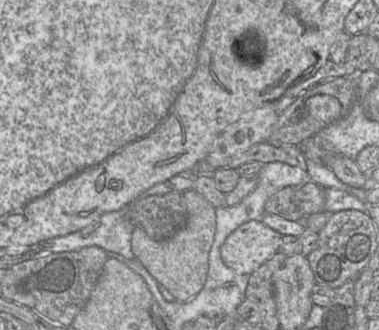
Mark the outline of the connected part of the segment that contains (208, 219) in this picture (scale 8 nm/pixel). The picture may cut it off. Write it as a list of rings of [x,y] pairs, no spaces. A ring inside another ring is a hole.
[[[190,189],[182,193],[187,221],[183,228],[172,237],[157,241],[146,232],[135,227],[131,234],[131,249],[147,271],[175,297],[176,302],[194,298],[203,288],[208,274],[209,252],[216,231],[216,208],[202,195]]]

